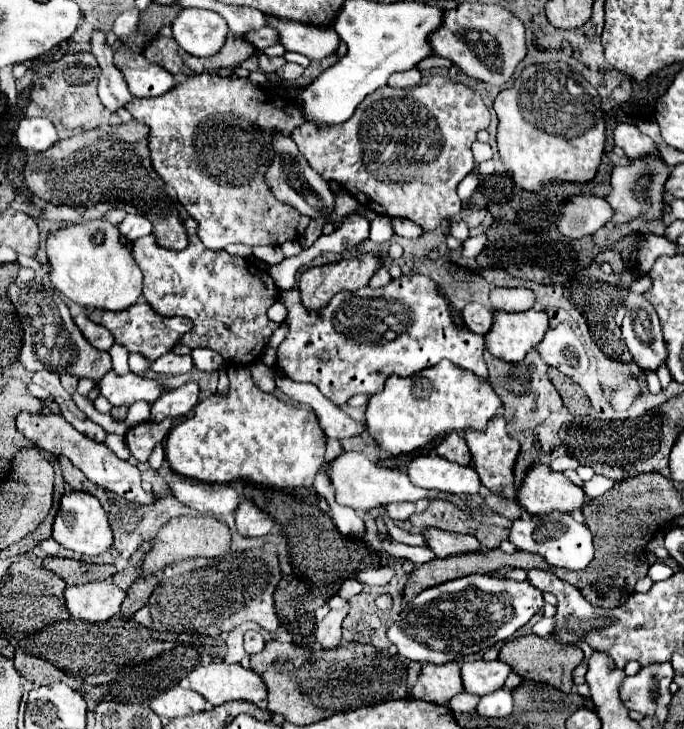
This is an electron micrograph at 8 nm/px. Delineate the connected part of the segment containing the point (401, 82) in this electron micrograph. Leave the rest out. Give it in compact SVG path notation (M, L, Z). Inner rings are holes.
M409 69L409 71L401 71L401 73L393 73L389 77L389 85L391 87L413 87L419 81L421 81L419 69Z

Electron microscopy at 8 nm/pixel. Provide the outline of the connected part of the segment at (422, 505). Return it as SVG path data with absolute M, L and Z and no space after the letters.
M421 499L421 501L415 501L415 503L391 503L387 505L387 515L391 521L407 521L413 513L421 513L425 511L429 505L427 499Z

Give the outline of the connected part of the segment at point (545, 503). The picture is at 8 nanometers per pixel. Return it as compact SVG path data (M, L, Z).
M537 463L527 473L523 485L517 489L517 501L531 515L545 515L553 511L581 511L589 503L589 497L563 473Z

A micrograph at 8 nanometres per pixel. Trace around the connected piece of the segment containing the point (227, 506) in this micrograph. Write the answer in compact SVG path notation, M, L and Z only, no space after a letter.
M179 479L173 481L169 489L177 501L201 513L215 513L215 515L233 513L239 505L239 495L231 487L223 487L221 491L211 491L187 479Z

